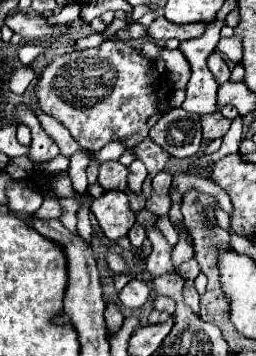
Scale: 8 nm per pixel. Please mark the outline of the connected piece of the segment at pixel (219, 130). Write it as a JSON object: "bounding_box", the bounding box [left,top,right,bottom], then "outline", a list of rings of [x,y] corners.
{"bounding_box":[200,111,230,141],"outline":[[[220,111],[210,113],[210,115],[202,115],[200,119],[202,119],[200,123],[202,123],[204,139],[208,139],[208,141],[214,141],[218,137],[224,137],[226,131],[230,129],[230,119],[226,119]]]}

